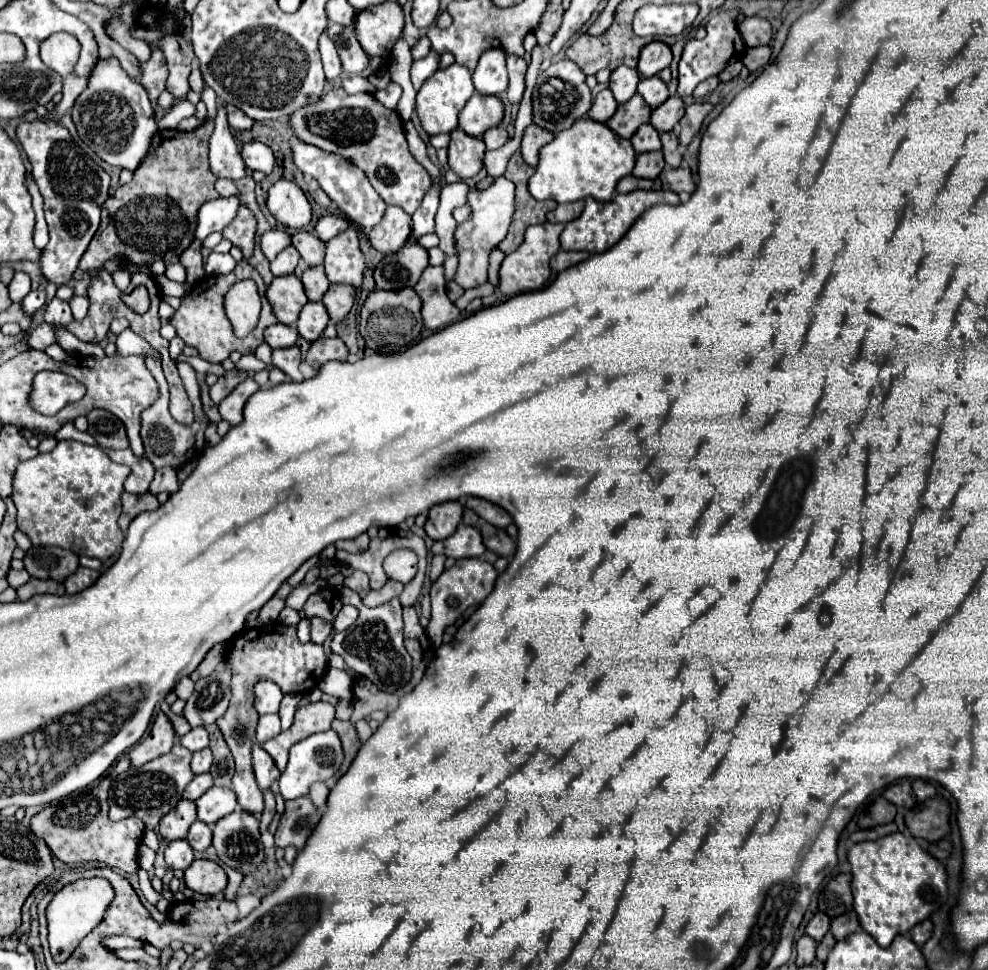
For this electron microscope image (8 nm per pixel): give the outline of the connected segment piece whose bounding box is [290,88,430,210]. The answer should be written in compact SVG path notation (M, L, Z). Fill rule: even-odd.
M342 88L330 90L316 104L304 106L290 116L292 132L326 152L340 154L364 170L374 190L386 204L406 210L406 204L420 204L430 188L430 174L408 150L404 122L396 110L384 108L372 94L346 94Z

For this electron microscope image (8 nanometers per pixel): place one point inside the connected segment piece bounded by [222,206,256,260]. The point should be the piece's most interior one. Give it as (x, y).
(241, 232)

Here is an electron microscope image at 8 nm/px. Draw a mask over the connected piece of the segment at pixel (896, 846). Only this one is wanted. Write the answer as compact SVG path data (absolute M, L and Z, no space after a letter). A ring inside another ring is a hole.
M900 832L874 842L858 842L848 850L852 866L852 896L862 930L882 948L888 948L896 934L908 934L912 926L930 918L934 908L946 902L946 868L922 850L913 837Z

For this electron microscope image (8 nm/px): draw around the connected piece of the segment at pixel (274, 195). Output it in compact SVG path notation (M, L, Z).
M278 180L268 192L268 210L270 214L288 228L304 228L312 220L312 208L304 192L288 180Z

